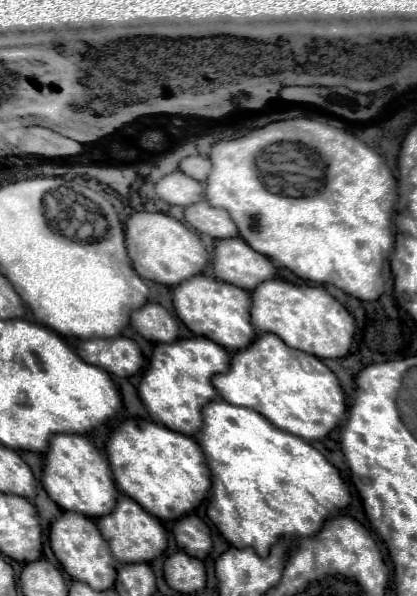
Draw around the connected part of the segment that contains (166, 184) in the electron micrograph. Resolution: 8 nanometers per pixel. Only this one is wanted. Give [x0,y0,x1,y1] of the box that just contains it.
[155,169,203,207]

